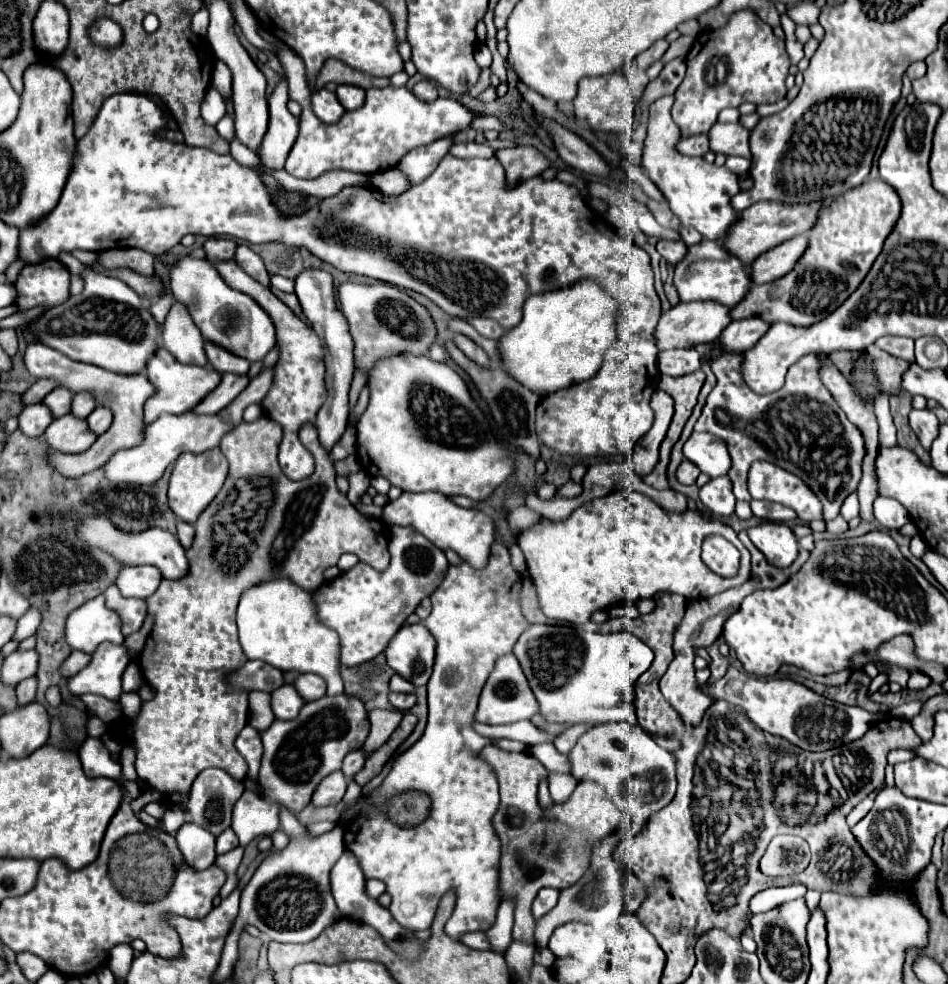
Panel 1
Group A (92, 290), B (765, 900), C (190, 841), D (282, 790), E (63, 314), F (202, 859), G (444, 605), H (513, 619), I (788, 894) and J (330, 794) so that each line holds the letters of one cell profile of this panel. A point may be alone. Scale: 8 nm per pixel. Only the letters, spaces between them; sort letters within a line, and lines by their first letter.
A E
B I
C F
D
G H
J

